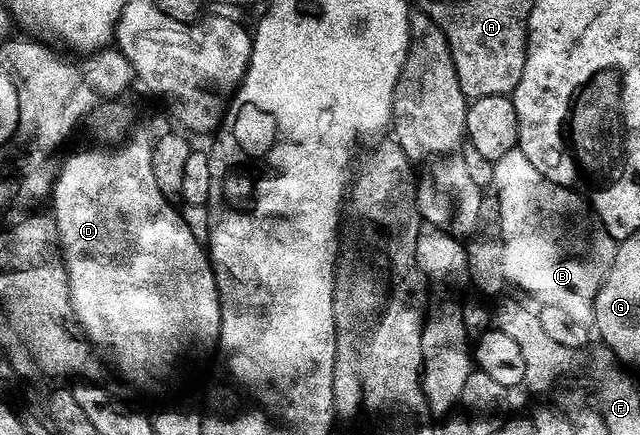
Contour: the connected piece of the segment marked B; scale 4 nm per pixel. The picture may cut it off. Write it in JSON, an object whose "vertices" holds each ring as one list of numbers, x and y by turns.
{"vertices":[[521,149,507,151,503,159,493,162,493,169,492,188,497,194,499,214,502,216,504,266,508,284,518,285,523,292,538,297,541,305,563,307,563,311,567,311,567,315,572,315,579,323,592,326,595,295,605,281,609,264,613,262,613,238,604,231,593,230,589,226,590,214,586,202,576,192,559,187,539,175]]}

